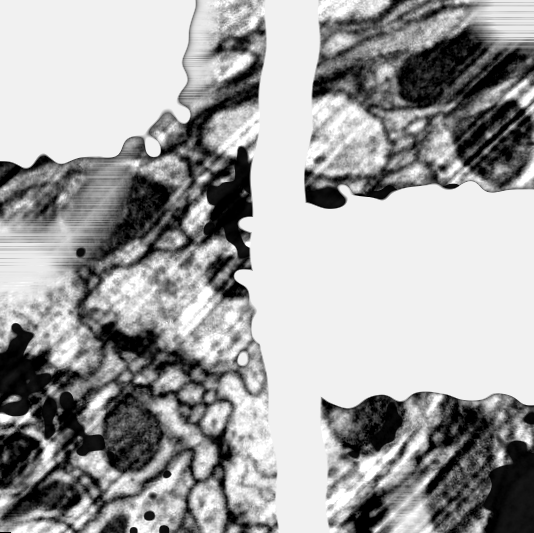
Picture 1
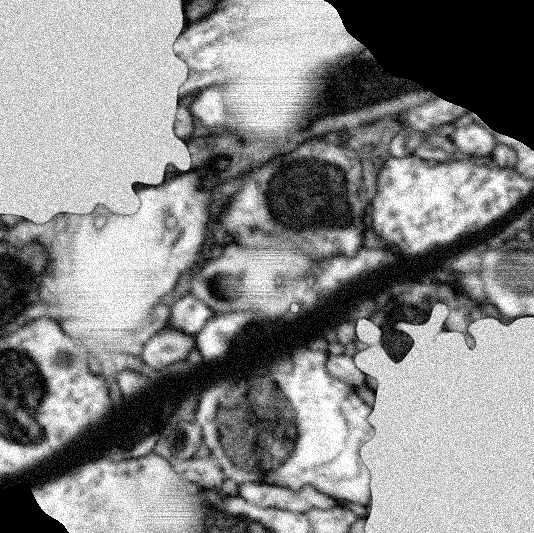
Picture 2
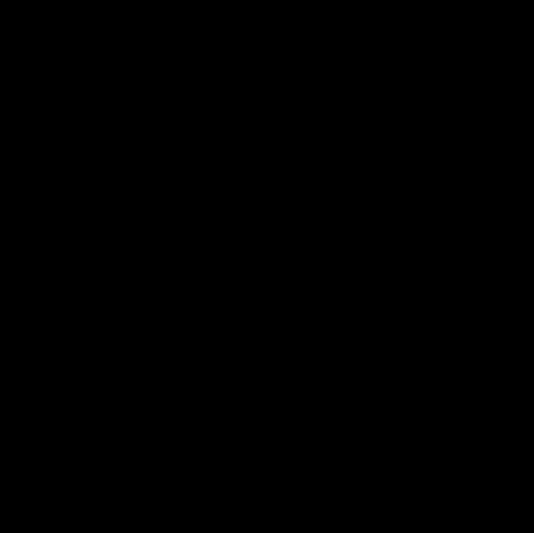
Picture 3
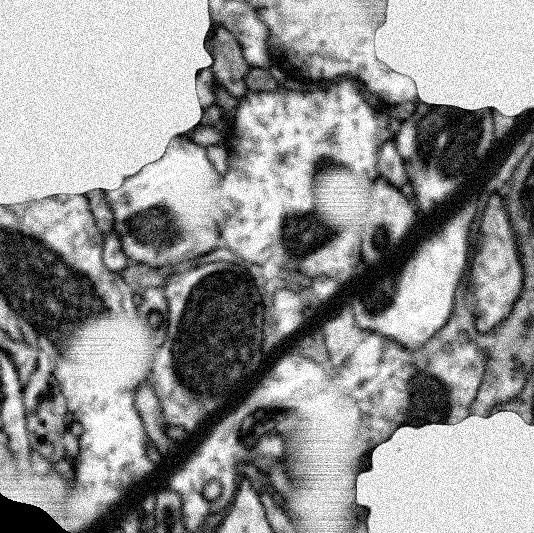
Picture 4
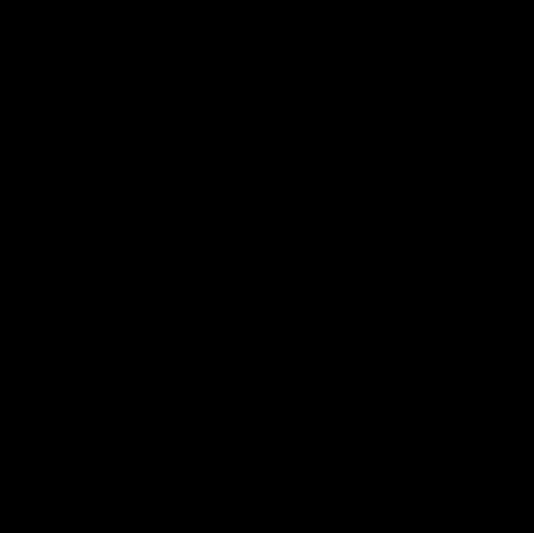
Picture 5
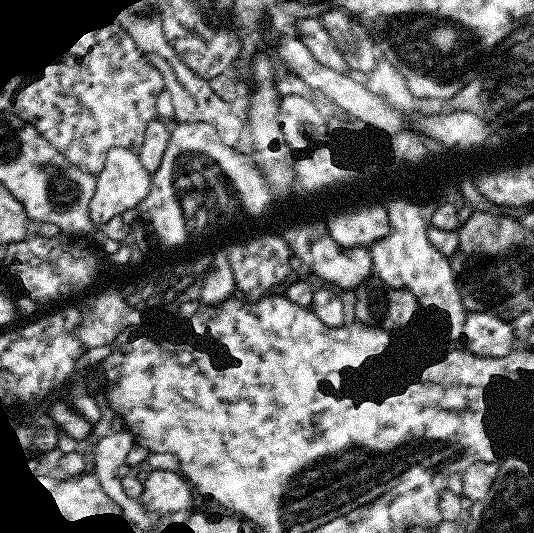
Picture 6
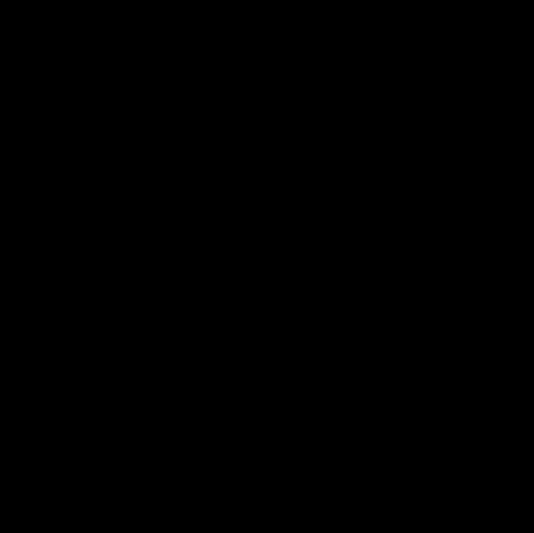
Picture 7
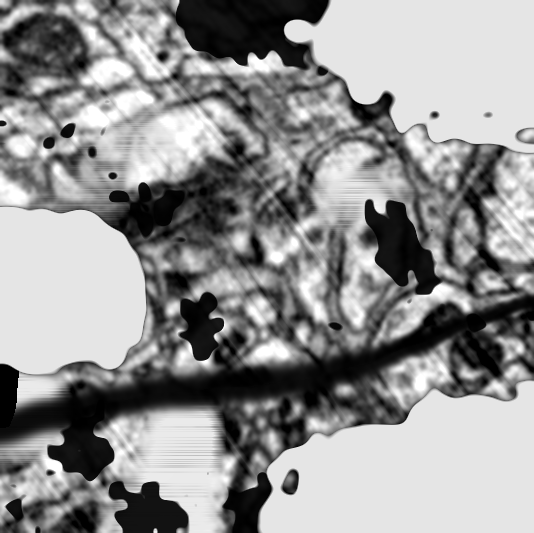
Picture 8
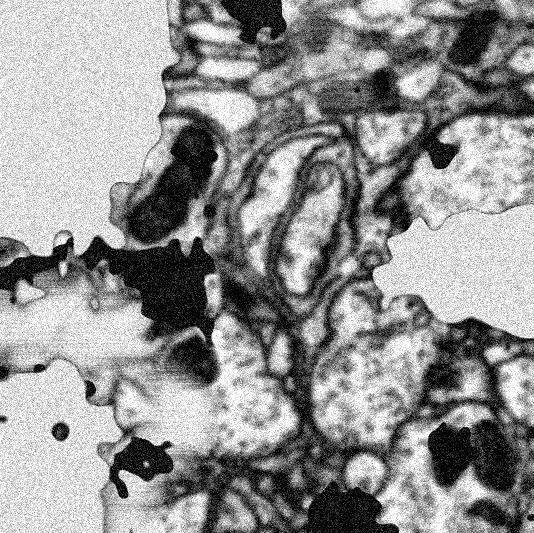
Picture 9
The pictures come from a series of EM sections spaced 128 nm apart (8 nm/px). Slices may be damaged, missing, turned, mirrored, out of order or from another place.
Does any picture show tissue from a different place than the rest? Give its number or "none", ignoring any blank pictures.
6

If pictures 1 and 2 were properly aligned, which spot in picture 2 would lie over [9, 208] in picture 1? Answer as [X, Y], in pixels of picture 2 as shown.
[378, 123]

